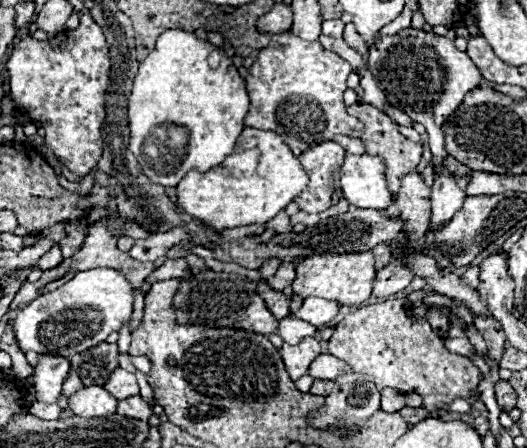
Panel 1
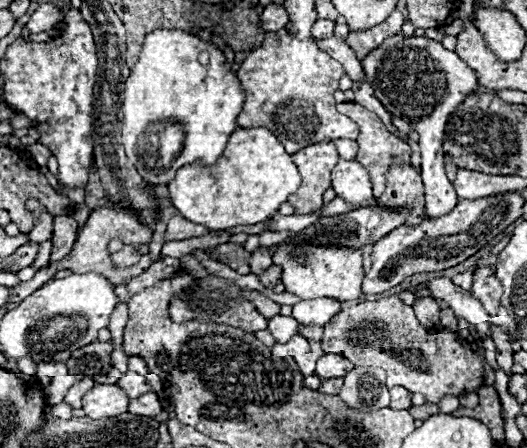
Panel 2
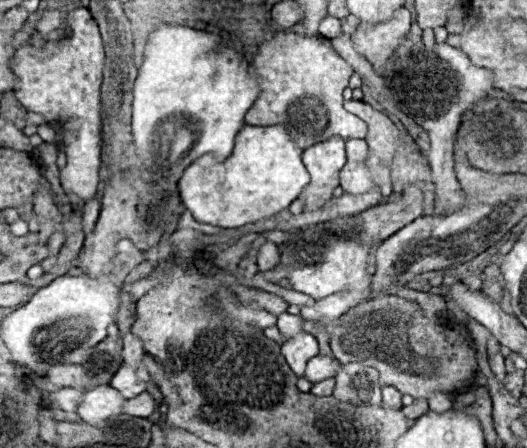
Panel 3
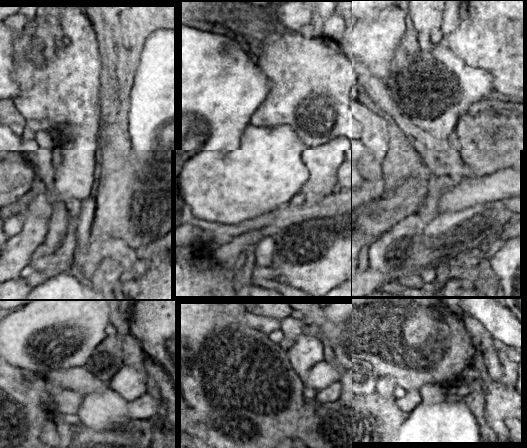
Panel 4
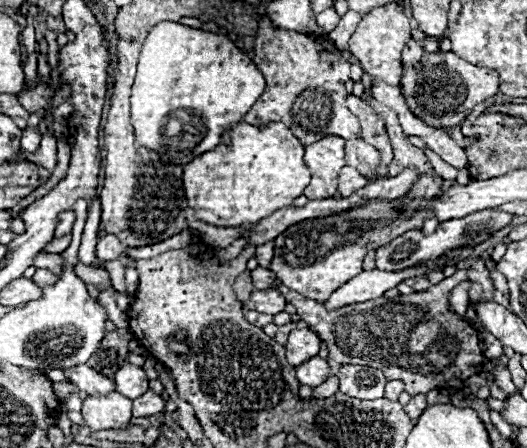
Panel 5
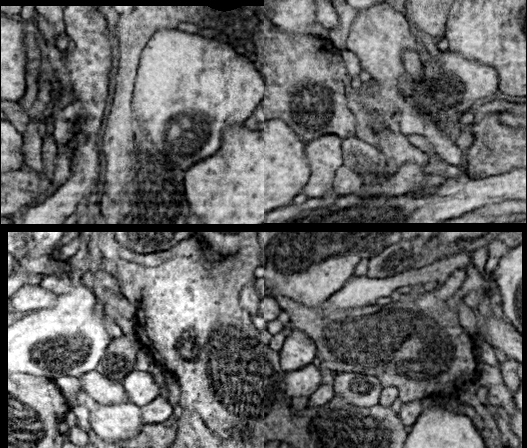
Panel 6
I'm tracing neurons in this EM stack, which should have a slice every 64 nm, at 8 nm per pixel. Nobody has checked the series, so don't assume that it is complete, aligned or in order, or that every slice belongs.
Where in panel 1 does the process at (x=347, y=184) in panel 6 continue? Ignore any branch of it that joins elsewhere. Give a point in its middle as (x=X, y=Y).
(x=363, y=177)

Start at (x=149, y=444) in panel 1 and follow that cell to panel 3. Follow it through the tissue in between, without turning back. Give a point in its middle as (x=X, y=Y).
(x=159, y=446)

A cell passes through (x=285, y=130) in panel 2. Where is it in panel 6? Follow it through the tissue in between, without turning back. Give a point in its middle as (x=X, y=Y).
(x=304, y=85)

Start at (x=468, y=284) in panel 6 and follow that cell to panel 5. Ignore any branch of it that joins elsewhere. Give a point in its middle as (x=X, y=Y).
(x=460, y=297)

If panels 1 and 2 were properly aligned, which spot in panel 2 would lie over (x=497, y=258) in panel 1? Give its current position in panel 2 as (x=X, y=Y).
(x=488, y=259)

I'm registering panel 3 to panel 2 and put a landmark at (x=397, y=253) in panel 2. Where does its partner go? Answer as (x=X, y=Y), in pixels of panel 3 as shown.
(x=406, y=252)

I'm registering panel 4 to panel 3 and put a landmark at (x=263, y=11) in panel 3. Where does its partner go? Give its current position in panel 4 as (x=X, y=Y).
(x=269, y=12)

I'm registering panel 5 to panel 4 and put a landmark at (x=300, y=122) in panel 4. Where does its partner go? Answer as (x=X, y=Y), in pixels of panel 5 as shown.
(x=294, y=121)

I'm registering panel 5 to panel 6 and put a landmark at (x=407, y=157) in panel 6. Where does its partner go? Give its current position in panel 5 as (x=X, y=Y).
(x=409, y=159)

